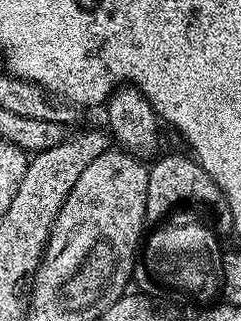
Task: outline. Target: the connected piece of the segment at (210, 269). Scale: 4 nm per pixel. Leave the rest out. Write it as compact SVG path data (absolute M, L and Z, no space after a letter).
M197 220L190 224L169 223L158 223L154 227L157 229L144 237L143 247L139 252L140 263L142 260L146 270L171 291L182 292L187 299L194 300L197 304L208 305L216 301L222 295L225 282L225 272L221 269L223 248L217 245L218 233L210 225L209 229Z

